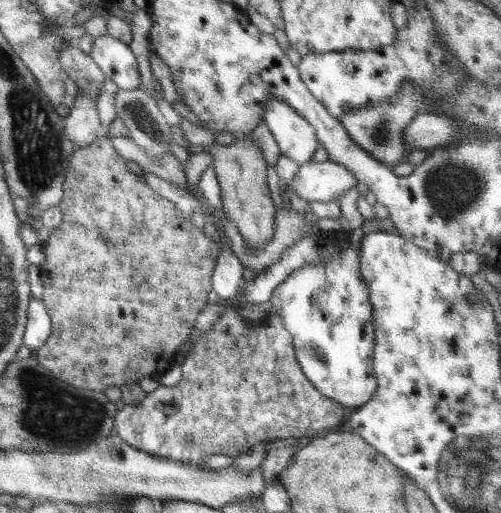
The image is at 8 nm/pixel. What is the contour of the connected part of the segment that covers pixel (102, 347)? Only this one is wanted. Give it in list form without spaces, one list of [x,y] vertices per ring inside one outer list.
[[[101,134],[88,147],[74,149],[69,170],[65,174],[62,185],[63,198],[58,205],[63,212],[63,219],[59,227],[50,232],[49,239],[44,244],[46,260],[39,266],[45,287],[42,300],[49,313],[52,328],[47,341],[37,350],[36,359],[45,369],[51,369],[55,377],[72,386],[88,390],[104,391],[107,387],[122,388],[125,383],[139,384],[139,381],[145,377],[159,379],[165,370],[175,367],[179,347],[187,340],[197,323],[197,316],[208,304],[208,295],[212,291],[211,278],[218,258],[217,244],[213,242],[213,238],[197,228],[191,217],[188,219],[183,217],[173,202],[156,194],[148,186],[148,179],[131,172],[125,165],[125,161],[126,159],[121,159],[114,149],[113,140]]]

